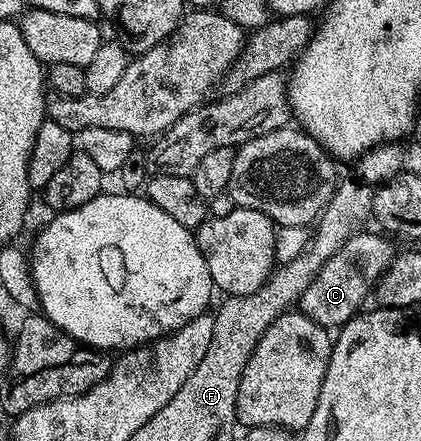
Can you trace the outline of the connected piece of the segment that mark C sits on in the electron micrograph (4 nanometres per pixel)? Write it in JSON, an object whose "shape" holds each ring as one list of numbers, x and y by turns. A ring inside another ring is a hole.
{"shape":[[359,230,354,233,348,242,312,278,308,290,304,290,300,301,300,310,305,316,316,321,322,328,327,330,341,329,353,316,363,311,366,299,371,299,372,293,377,289,379,280,388,270,388,266,394,261,396,247,389,240,389,235,378,232,366,232]]}

